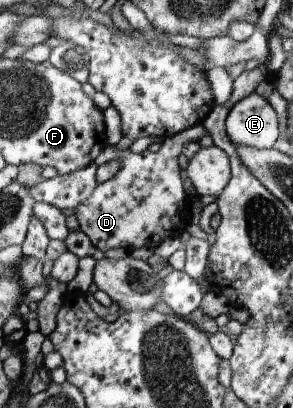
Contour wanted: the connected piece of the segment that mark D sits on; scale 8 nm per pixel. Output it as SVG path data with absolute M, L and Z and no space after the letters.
M202 123L190 127L178 135L165 138L158 152L146 149L141 153L132 150L115 150L114 160L120 162L120 170L103 183L99 183L94 192L82 204L74 209L79 222L79 230L96 246L96 249L134 248L150 246L152 236L156 244L166 238L180 237L186 229L186 204L190 204L186 196L178 158L188 142L200 141L206 136L207 130Z

